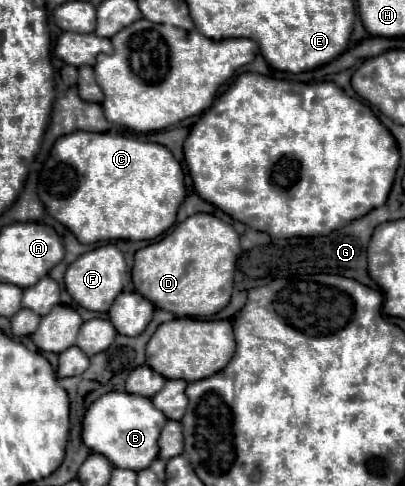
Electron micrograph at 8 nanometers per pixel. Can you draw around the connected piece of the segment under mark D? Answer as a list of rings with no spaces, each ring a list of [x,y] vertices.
[[[194,214],[162,240],[136,252],[132,280],[136,290],[156,308],[188,318],[214,316],[230,302],[238,252],[240,240],[230,224],[212,214]]]

